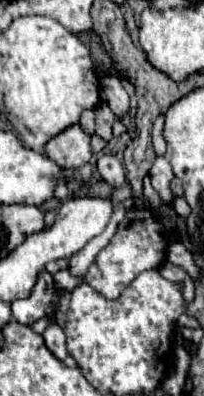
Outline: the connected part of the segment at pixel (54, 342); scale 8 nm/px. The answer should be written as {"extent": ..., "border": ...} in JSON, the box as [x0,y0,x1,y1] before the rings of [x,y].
{"extent":[43,321,67,359],"border":[[[51,321],[49,323],[49,327],[45,329],[45,333],[43,333],[43,339],[45,339],[45,345],[47,345],[47,349],[57,357],[57,359],[65,359],[67,357],[67,347],[65,347],[65,333],[63,333],[63,329],[55,323],[55,321]]]}

